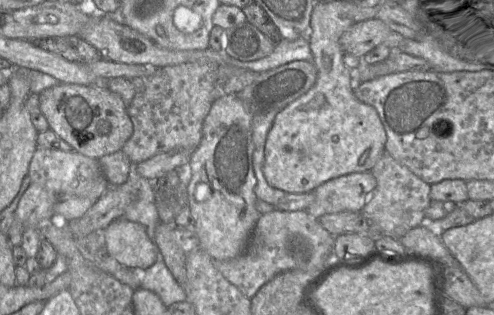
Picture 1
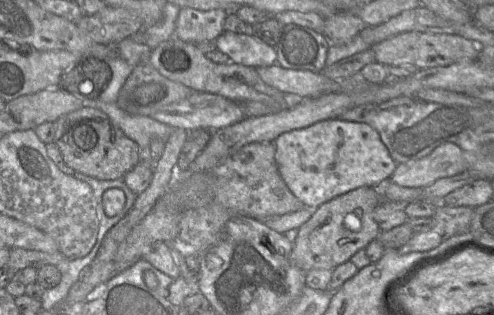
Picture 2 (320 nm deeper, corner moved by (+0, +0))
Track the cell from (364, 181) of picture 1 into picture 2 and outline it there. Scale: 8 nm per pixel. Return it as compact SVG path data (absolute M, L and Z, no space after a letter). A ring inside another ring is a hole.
M446 142L421 159L397 164L390 180L402 187L424 188L441 178L464 171L466 161L461 148L455 143Z

